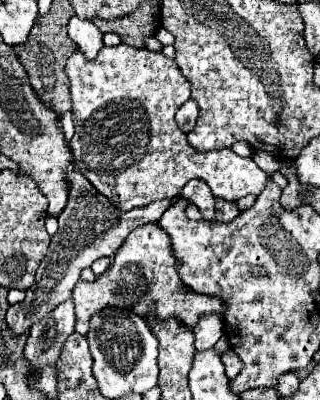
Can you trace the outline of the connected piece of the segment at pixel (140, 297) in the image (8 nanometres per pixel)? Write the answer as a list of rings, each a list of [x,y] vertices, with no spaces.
[[[147,223],[145,227],[137,227],[117,249],[111,267],[103,275],[99,275],[91,283],[79,281],[75,285],[75,331],[87,335],[93,313],[103,311],[105,307],[131,309],[133,313],[143,315],[143,319],[147,319],[147,313],[151,311],[151,307],[155,307],[155,317],[159,321],[173,317],[191,331],[197,327],[197,319],[201,319],[201,315],[225,315],[225,303],[221,303],[221,299],[213,295],[197,295],[193,293],[193,289],[181,283],[179,267],[181,263],[173,259],[173,251],[169,247],[169,235],[163,227],[159,227],[159,223]]]

